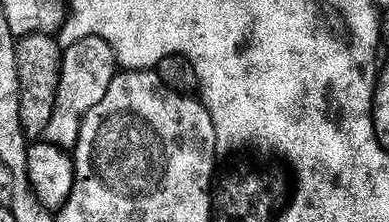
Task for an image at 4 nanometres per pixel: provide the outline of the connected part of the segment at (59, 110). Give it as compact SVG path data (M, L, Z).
M82 45L77 49L65 52L60 73L60 85L56 93L56 109L52 109L52 121L44 136L45 142L54 147L73 149L78 146L82 122L104 101L104 97L112 85L116 74L114 53L109 49L101 50L93 51L90 45Z

